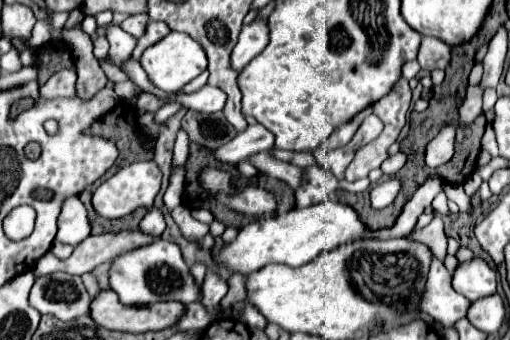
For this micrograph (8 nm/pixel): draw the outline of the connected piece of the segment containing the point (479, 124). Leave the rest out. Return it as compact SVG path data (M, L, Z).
M481 115L475 119L471 127L457 129L457 153L449 163L437 169L443 175L443 179L451 183L463 183L465 179L471 177L477 155L481 151L481 137L483 137L485 125L487 125L485 115Z

